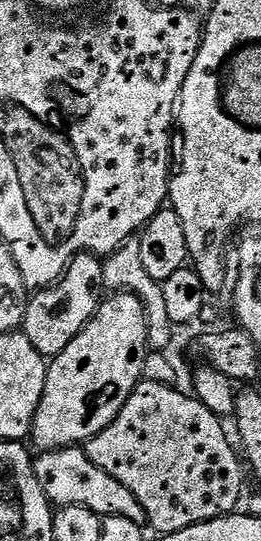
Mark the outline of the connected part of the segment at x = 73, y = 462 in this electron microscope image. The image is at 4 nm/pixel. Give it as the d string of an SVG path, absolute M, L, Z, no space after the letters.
M82 446L62 447L59 451L43 451L34 456L35 476L45 493L45 497L56 508L81 505L101 517L116 515L129 517L129 521L146 524L145 509L141 509L141 501L116 481L109 477L105 469L97 469L93 461L89 461L86 450Z

